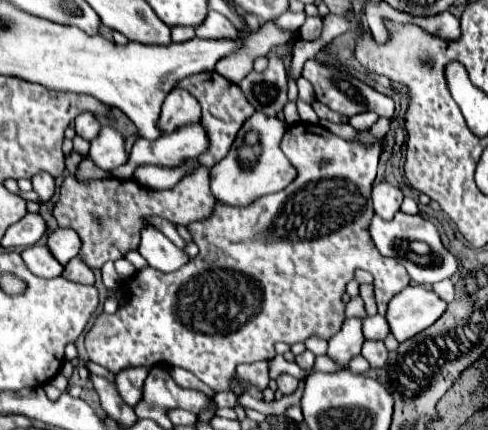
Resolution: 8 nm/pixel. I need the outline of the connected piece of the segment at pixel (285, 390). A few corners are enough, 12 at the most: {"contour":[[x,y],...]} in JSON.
{"contour":[[290,375],[278,377],[278,391],[290,395],[298,389],[298,381]]}

